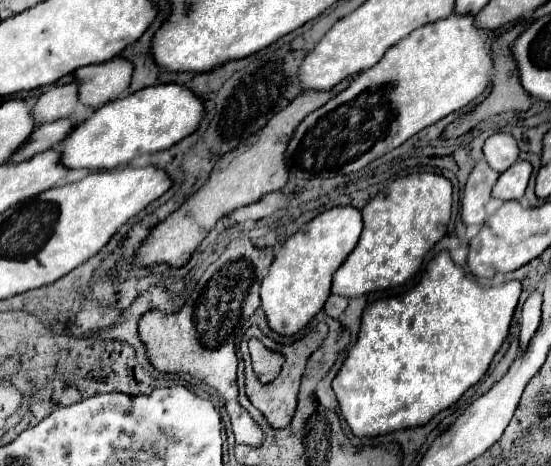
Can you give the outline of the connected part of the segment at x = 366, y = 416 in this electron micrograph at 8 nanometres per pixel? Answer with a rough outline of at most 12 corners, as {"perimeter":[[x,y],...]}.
{"perimeter":[[447,251],[363,311],[333,379],[351,431],[425,425],[487,371],[519,281]]}

